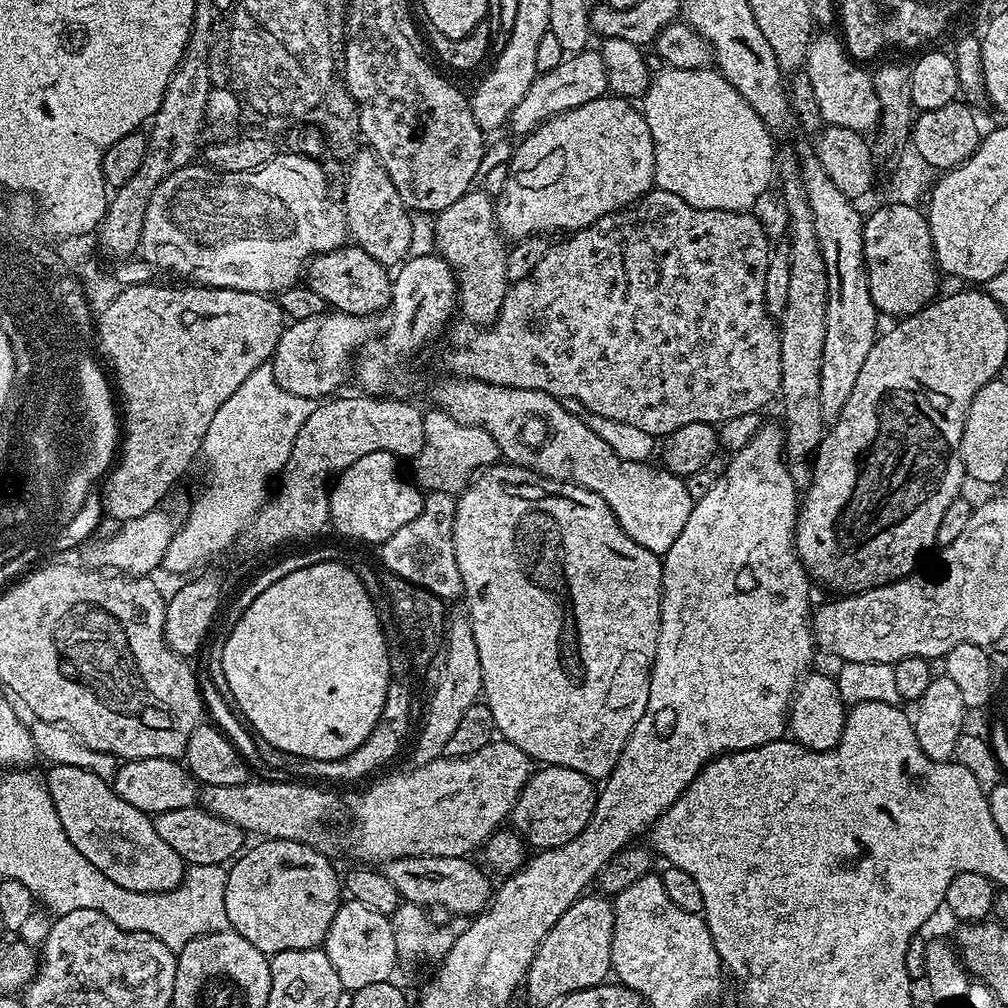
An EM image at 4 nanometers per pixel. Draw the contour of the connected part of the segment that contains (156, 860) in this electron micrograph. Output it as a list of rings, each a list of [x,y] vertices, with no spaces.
[[[51,765],[46,772],[46,783],[50,790],[50,798],[54,802],[54,810],[58,810],[58,822],[62,822],[62,830],[66,830],[66,838],[78,846],[82,858],[86,862],[94,862],[110,882],[118,882],[122,890],[134,890],[142,894],[169,892],[177,888],[184,880],[186,865],[184,859],[160,837],[156,829],[156,821],[149,813],[140,812],[138,806],[130,806],[126,798],[118,798],[109,781],[98,778],[98,774],[90,774],[90,770],[82,770],[78,766]]]

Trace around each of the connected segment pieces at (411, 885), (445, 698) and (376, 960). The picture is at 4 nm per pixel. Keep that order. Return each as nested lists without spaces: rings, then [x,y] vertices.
[[[407,856],[387,861],[382,871],[398,890],[401,901],[430,910],[443,909],[453,917],[471,918],[488,907],[494,888],[488,885],[489,873],[470,861],[468,856]]]
[[[460,613],[453,619],[449,619],[446,626],[444,666],[442,676],[433,690],[424,710],[424,722],[420,730],[421,734],[416,742],[414,761],[417,765],[428,764],[439,759],[454,734],[462,715],[483,693],[482,668],[478,655],[477,642],[474,639],[472,624],[467,615]]]
[[[351,898],[345,899],[338,914],[334,914],[322,947],[330,966],[338,973],[341,989],[348,994],[362,990],[362,986],[374,986],[374,982],[392,980],[392,971],[398,965],[391,919]]]

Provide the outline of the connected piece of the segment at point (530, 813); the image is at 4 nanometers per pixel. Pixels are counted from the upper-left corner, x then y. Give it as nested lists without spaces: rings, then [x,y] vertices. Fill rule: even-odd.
[[[541,767],[520,791],[510,817],[511,827],[525,845],[533,849],[557,848],[570,842],[590,822],[596,809],[597,785],[586,774],[569,768]]]

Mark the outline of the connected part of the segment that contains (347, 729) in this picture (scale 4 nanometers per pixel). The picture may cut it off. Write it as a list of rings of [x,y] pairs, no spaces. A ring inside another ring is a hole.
[[[329,558],[324,562],[318,562],[309,568],[295,570],[294,574],[286,574],[286,578],[278,578],[274,586],[262,590],[258,598],[247,606],[236,623],[228,629],[228,637],[224,640],[224,649],[220,652],[219,675],[226,678],[226,686],[230,686],[232,695],[231,703],[240,707],[242,715],[248,719],[248,724],[261,737],[263,743],[270,746],[278,746],[278,750],[298,754],[302,758],[322,758],[323,760],[340,760],[346,754],[358,750],[366,738],[370,738],[370,730],[378,722],[382,714],[382,706],[386,702],[389,684],[393,683],[392,667],[388,656],[388,643],[384,637],[384,628],[380,624],[380,615],[376,613],[376,607],[372,601],[372,592],[369,585],[352,568],[339,564],[335,558]]]

